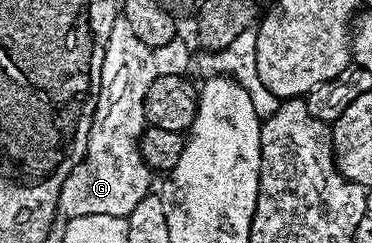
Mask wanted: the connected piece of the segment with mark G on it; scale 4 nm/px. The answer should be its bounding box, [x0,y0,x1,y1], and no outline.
[60,17,156,219]

